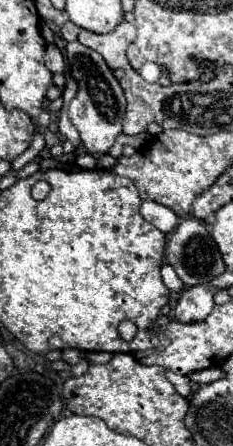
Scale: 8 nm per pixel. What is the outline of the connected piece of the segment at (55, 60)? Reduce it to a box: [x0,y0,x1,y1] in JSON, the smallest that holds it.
[45,45,63,73]

